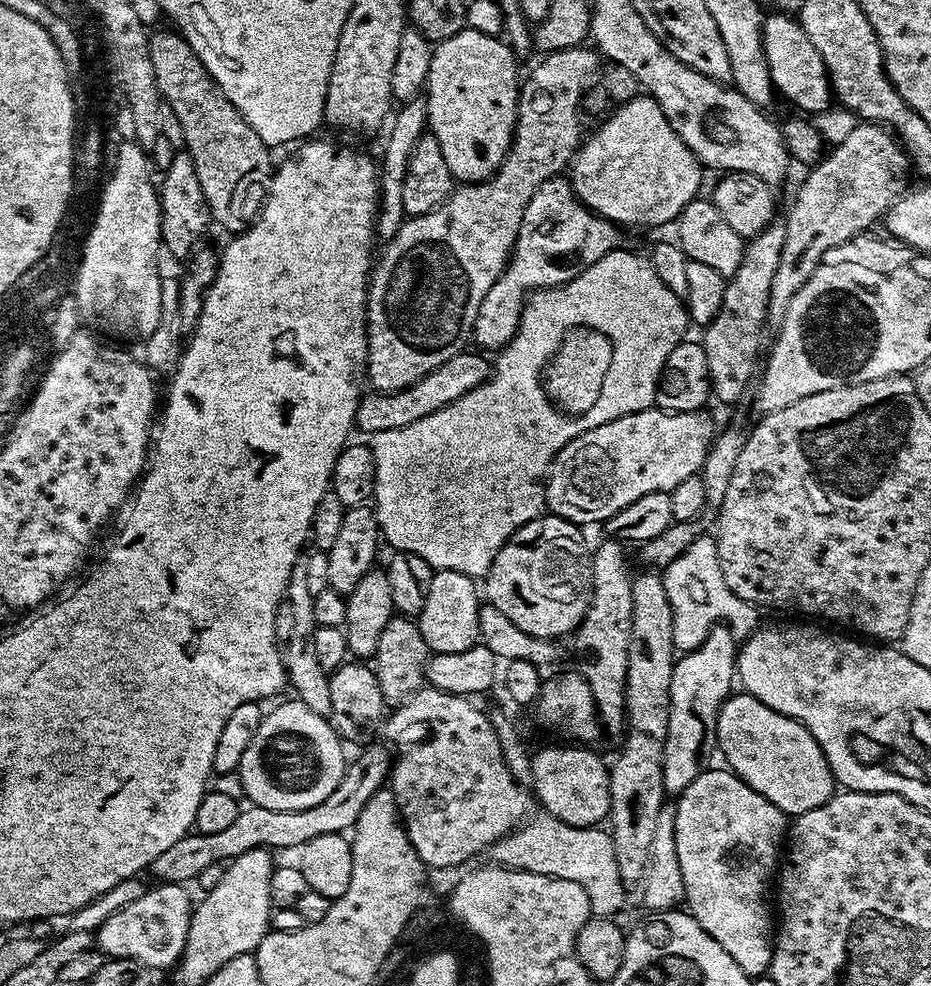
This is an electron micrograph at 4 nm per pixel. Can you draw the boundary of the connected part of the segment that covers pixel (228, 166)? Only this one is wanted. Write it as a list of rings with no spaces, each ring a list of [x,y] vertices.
[[[153,31],[148,37],[150,59],[154,64],[160,99],[170,106],[170,110],[174,110],[174,118],[178,118],[182,126],[184,148],[194,158],[194,170],[198,170],[198,183],[202,185],[202,194],[206,194],[211,219],[215,223],[217,220],[228,234],[239,234],[256,223],[260,209],[264,206],[264,200],[268,196],[268,182],[274,171],[273,153],[262,142],[262,138],[254,134],[240,111],[228,101],[224,91],[208,75],[206,66],[198,58],[196,51],[185,42],[179,31],[171,31]]]

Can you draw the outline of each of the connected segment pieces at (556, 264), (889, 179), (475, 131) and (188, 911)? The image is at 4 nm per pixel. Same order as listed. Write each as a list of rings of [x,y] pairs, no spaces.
[[[559,175],[542,182],[534,190],[526,214],[522,214],[522,226],[518,226],[518,238],[507,267],[494,286],[486,290],[482,306],[478,306],[472,327],[475,343],[477,340],[481,349],[503,350],[520,329],[520,314],[529,295],[540,288],[556,288],[570,282],[606,254],[617,251],[621,247],[620,232],[612,221],[596,215],[576,197],[571,179]]]
[[[860,122],[857,123],[857,125],[857,128],[850,129],[849,132],[841,138],[840,145],[838,145],[833,152],[831,149],[831,151],[821,159],[820,163],[811,165],[811,167],[807,169],[808,177],[801,182],[800,189],[797,190],[796,197],[793,198],[792,205],[788,208],[788,217],[783,217],[784,241],[782,242],[782,254],[778,258],[778,270],[774,270],[774,282],[770,286],[770,302],[768,303],[768,318],[773,325],[779,326],[779,324],[783,322],[786,310],[790,306],[790,298],[794,298],[794,294],[798,294],[798,290],[802,290],[802,286],[806,286],[806,282],[812,277],[814,270],[825,263],[826,257],[832,253],[834,248],[842,246],[843,243],[847,240],[854,239],[855,236],[867,233],[869,229],[871,229],[868,227],[870,227],[875,220],[877,223],[877,221],[883,217],[884,213],[887,212],[890,205],[895,200],[899,200],[909,187],[908,172],[910,173],[910,161],[908,153],[905,152],[904,146],[900,143],[899,139],[897,139],[887,127],[871,122]]]
[[[465,26],[460,32],[437,43],[432,50],[430,74],[426,85],[426,103],[428,110],[427,127],[430,135],[436,139],[438,146],[442,146],[442,158],[446,158],[446,166],[450,166],[453,181],[466,184],[479,184],[482,180],[489,180],[500,168],[500,163],[506,158],[508,147],[512,145],[512,135],[516,129],[516,101],[518,99],[518,76],[516,80],[516,60],[511,47],[503,39],[486,34],[478,34],[478,30]]]
[[[157,883],[137,901],[130,902],[102,922],[94,932],[94,944],[108,958],[134,958],[146,966],[171,969],[184,953],[188,931],[192,925],[194,899],[182,884]]]

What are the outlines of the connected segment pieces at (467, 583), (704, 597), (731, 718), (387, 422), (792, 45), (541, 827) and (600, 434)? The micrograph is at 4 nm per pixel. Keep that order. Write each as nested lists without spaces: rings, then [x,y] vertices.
[[[445,568],[433,571],[430,594],[426,594],[426,606],[418,617],[421,636],[429,649],[433,653],[461,652],[474,647],[480,638],[478,614],[481,607],[482,600],[478,595],[478,584],[473,577]]]
[[[701,534],[684,553],[663,569],[666,598],[670,598],[670,610],[674,614],[674,642],[681,653],[693,652],[706,638],[706,634],[714,625],[721,622],[729,626],[744,624],[754,613],[753,605],[747,604],[730,586],[726,586],[726,578],[722,578],[722,566],[718,562],[716,541],[711,535]]]
[[[740,690],[725,700],[718,714],[714,740],[717,745],[720,743],[723,763],[789,818],[822,806],[834,795],[828,759],[815,738],[803,724],[766,706],[749,692]]]
[[[465,350],[454,354],[454,358],[446,358],[442,366],[430,370],[418,382],[397,392],[377,392],[375,390],[361,395],[360,405],[356,410],[355,427],[365,434],[382,430],[398,430],[402,426],[410,426],[410,422],[418,422],[418,418],[426,418],[426,414],[434,414],[434,410],[442,410],[442,406],[450,406],[462,394],[470,394],[482,381],[489,379],[490,360],[479,351]]]
[[[776,10],[764,17],[762,26],[764,53],[772,85],[779,95],[781,92],[796,107],[793,109],[804,114],[824,112],[831,104],[834,104],[834,93],[832,83],[828,81],[828,71],[818,50],[812,45],[810,38],[806,38],[806,30],[802,30],[799,19],[792,17],[791,20],[788,16],[791,15]]]
[[[538,812],[530,820],[492,845],[489,857],[492,856],[501,867],[578,882],[586,890],[593,915],[609,918],[618,915],[616,913],[624,906],[627,889],[618,873],[611,835],[600,828],[572,827],[545,812]]]
[[[653,406],[583,432],[556,455],[548,469],[544,486],[547,511],[577,526],[599,525],[630,506],[630,502],[638,502],[642,494],[671,492],[674,486],[678,486],[678,482],[682,482],[682,478],[699,473],[700,467],[706,462],[706,454],[712,448],[712,441],[718,435],[718,427],[706,413],[704,410],[667,412]]]

